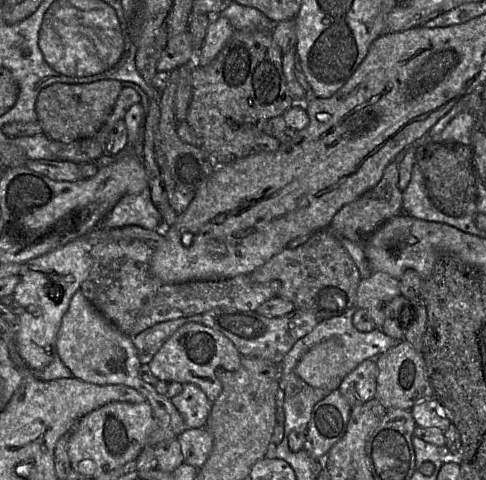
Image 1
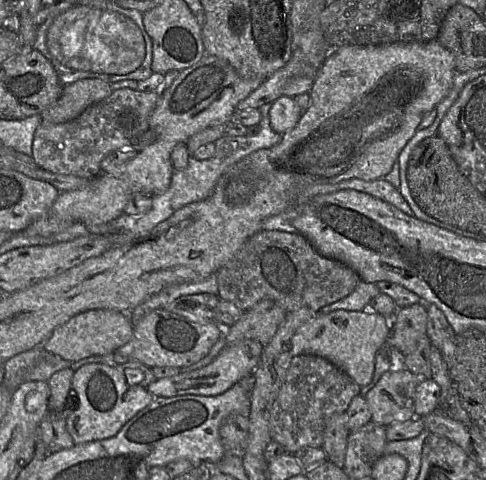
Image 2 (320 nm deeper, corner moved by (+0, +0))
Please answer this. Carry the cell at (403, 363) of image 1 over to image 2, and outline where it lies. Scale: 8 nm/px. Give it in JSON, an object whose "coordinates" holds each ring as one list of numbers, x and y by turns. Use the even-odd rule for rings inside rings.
{"coordinates":[[407,369,385,372,365,398,371,411,371,421,387,427,416,417,415,391,422,378]]}

